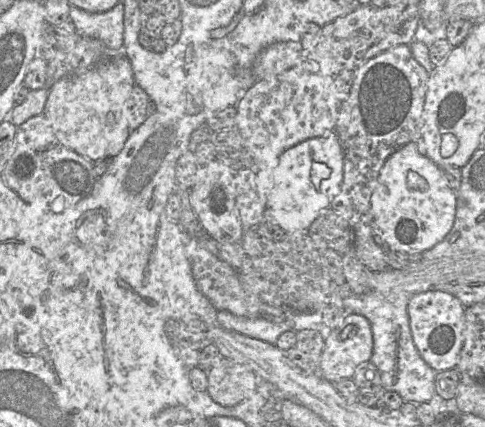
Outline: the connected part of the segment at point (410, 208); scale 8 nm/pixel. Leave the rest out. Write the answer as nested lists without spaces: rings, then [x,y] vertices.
[[[422,140],[398,148],[380,170],[371,196],[373,220],[382,233],[386,247],[404,253],[424,252],[443,240],[455,221],[456,192],[449,186],[442,169],[425,155]]]

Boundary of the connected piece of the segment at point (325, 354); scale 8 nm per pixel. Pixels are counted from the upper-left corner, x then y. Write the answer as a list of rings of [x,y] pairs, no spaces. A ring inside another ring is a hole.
[[[351,313],[325,339],[318,374],[329,382],[351,379],[362,364],[371,360],[372,351],[373,334],[369,320],[363,315]]]

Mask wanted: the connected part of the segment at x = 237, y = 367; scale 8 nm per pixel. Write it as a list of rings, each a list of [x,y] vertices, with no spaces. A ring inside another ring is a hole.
[[[225,357],[207,374],[207,393],[222,406],[234,406],[247,400],[253,395],[260,379],[249,366]]]

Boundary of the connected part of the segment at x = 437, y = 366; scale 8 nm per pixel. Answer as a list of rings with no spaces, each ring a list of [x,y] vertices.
[[[439,290],[414,294],[407,305],[413,343],[422,359],[434,371],[456,369],[464,340],[465,306],[454,295]]]

